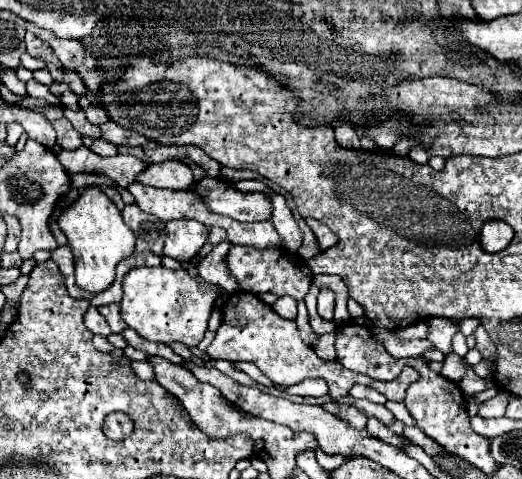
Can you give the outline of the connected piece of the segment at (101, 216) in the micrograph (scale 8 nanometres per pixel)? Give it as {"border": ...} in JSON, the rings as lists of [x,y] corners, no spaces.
{"border":[[[88,186],[82,194],[60,214],[60,230],[66,234],[76,264],[76,284],[92,294],[106,290],[114,280],[114,268],[122,258],[134,252],[134,234],[124,224],[120,210],[114,202],[98,188]]]}

